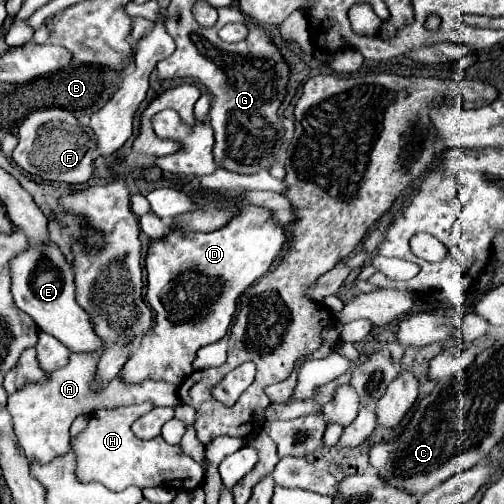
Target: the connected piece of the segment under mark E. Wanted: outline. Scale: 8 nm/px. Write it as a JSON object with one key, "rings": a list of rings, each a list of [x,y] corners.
{"rings":[[[33,244],[29,250],[11,260],[11,272],[11,292],[17,308],[29,314],[43,332],[59,338],[71,352],[87,354],[103,348],[103,340],[95,334],[87,312],[75,302],[73,270],[55,244]]]}

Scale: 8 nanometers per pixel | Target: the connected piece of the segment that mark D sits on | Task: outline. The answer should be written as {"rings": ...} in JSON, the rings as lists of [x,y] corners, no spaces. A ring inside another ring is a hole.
{"rings":[[[245,206],[241,214],[235,216],[225,228],[215,230],[211,234],[173,230],[163,240],[151,242],[145,258],[145,268],[147,268],[147,302],[155,312],[155,326],[153,334],[145,336],[141,340],[139,350],[127,360],[121,378],[129,384],[137,384],[151,378],[179,386],[193,372],[191,364],[195,360],[197,350],[211,342],[221,340],[227,334],[233,314],[237,310],[237,298],[271,268],[283,244],[285,244],[283,228],[273,220],[271,214],[267,214],[267,210],[257,206]]]}

